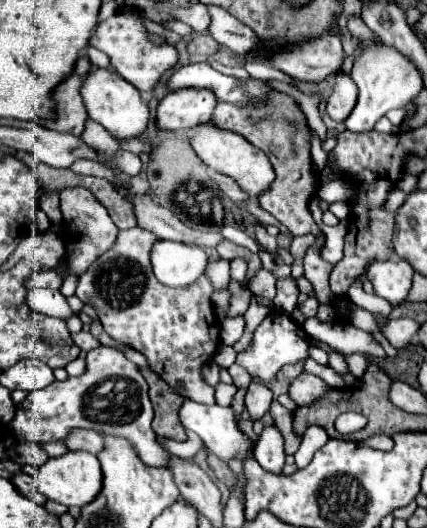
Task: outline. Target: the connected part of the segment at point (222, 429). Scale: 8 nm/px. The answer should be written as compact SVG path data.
M185 400L179 410L179 420L187 430L195 432L213 454L217 454L225 462L233 456L243 460L253 446L249 436L243 434L235 424L231 408L223 408L219 404L205 406Z

